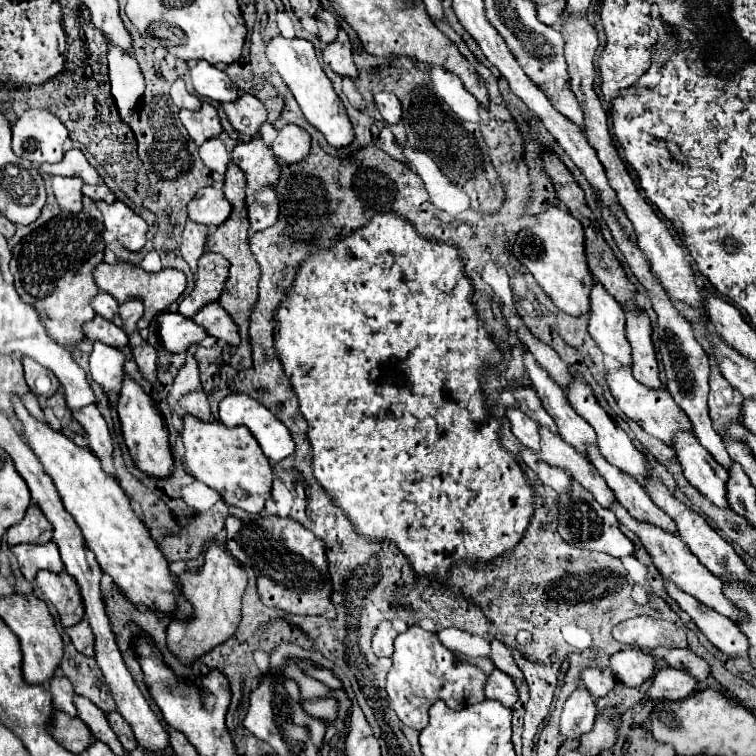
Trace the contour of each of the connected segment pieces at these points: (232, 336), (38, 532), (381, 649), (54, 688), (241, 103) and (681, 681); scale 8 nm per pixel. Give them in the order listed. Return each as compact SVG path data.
M212 302L212 304L204 306L202 310L198 310L198 314L194 316L194 322L198 326L202 326L210 336L218 338L224 344L238 346L238 342L240 342L236 324L232 322L232 318L224 312L224 308L218 302Z
M30 506L26 510L26 516L20 524L8 528L6 542L8 546L16 544L46 544L52 538L52 526L44 518L44 514L38 510L38 506Z
M388 620L382 622L382 624L376 628L376 634L374 634L374 638L372 638L374 654L376 654L376 656L392 656L392 650L394 650L392 642L394 642L396 636L398 636L398 632L394 630L392 622L388 622Z
M60 672L50 680L48 684L48 692L52 694L52 704L56 710L64 710L66 714L70 714L70 718L76 718L76 706L74 706L74 690L68 682L68 678L64 678Z
M242 92L238 96L238 102L222 104L222 108L228 114L234 130L244 132L248 136L256 136L260 126L266 122L264 104L258 98L254 98L252 94L246 94L246 92Z
M664 668L658 670L654 676L654 682L650 686L650 690L646 692L646 696L654 698L654 700L682 700L686 696L690 696L696 688L696 680L682 668Z

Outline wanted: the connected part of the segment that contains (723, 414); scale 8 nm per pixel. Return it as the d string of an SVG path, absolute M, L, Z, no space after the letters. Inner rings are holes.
M710 358L712 364L712 372L710 372L710 398L708 398L708 406L710 406L710 418L714 422L716 428L724 426L726 422L730 422L732 418L740 420L740 406L742 406L742 394L738 394L738 390L734 390L734 386L730 386L722 374L718 372L718 366L714 364L714 360Z

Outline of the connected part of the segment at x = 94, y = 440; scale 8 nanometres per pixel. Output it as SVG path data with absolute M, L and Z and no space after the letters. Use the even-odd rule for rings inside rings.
M88 406L80 412L74 412L74 418L82 424L88 442L90 442L90 450L94 450L94 454L100 460L112 460L112 438L108 432L108 426L102 418L102 414L98 412L96 406Z

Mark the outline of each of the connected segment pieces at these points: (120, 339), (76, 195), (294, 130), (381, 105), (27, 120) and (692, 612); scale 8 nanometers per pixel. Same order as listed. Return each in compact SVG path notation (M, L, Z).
M96 316L94 320L86 322L84 334L86 334L88 340L92 340L92 342L100 340L106 346L112 346L112 348L124 348L124 346L128 346L126 332L120 326L112 324L110 320L102 318L102 316Z
M52 176L52 190L62 212L80 212L82 210L82 178L64 178Z
M286 124L282 130L278 130L278 136L270 148L282 162L300 162L310 152L310 136L306 130Z
M376 92L374 94L374 102L376 102L376 108L380 110L382 118L388 124L394 124L394 122L400 120L402 106L400 106L400 100L394 94L390 94L390 92Z
M26 110L12 124L12 150L32 164L60 162L68 130L48 110Z
M664 580L664 582L666 582L666 590L668 590L670 598L674 598L678 602L678 606L696 622L700 632L720 652L724 652L732 658L746 658L748 656L748 652L750 652L748 638L740 632L740 628L734 622L730 622L726 616L714 612L712 608L700 604L696 598L682 592L672 582L668 582L668 580Z

